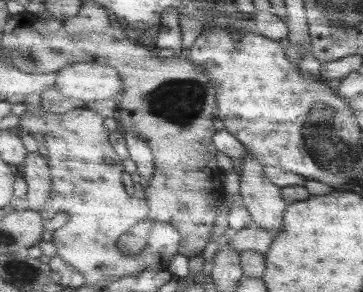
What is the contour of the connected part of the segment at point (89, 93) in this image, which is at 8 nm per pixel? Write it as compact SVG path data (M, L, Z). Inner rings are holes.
M76 63L58 73L56 87L66 99L104 103L116 101L124 95L124 77L108 65Z

